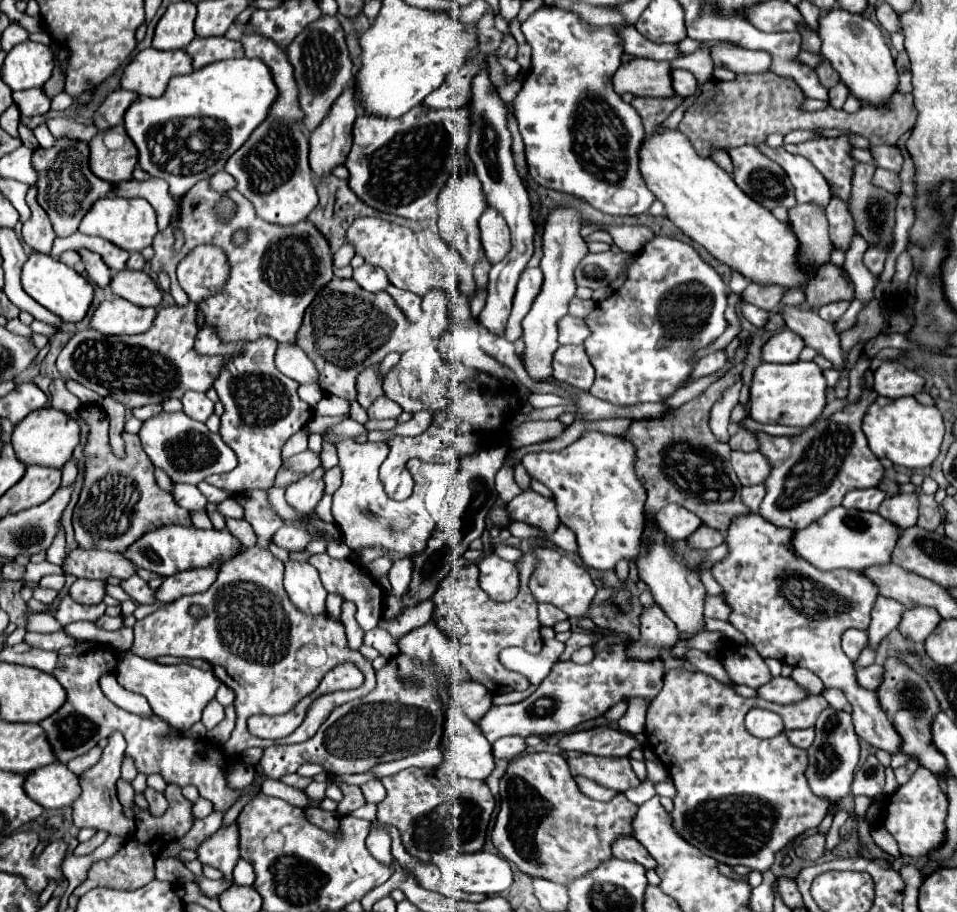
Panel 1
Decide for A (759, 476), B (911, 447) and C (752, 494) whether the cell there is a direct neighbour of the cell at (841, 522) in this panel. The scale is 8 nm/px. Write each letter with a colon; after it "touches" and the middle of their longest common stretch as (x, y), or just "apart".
A: apart
B: apart
C: apart

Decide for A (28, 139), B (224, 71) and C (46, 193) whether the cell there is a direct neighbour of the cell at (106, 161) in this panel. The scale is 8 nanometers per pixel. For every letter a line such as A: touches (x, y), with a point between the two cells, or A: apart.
A: apart
B: touches (132, 142)
C: touches (92, 171)

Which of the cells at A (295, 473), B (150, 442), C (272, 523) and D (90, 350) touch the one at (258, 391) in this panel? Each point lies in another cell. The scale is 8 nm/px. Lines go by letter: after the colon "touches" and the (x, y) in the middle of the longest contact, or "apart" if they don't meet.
A: touches (276, 473)
B: touches (234, 454)
C: touches (250, 489)
D: touches (210, 355)

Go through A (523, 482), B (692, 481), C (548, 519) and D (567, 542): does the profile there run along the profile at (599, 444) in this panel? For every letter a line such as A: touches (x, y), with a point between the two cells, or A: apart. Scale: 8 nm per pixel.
A: touches (526, 470)
B: touches (637, 476)
C: touches (557, 510)
D: touches (573, 533)

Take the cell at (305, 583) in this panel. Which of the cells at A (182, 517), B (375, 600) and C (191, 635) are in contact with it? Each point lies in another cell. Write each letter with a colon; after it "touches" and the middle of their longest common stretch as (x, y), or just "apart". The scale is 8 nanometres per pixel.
A: apart
B: touches (318, 575)
C: touches (292, 601)

